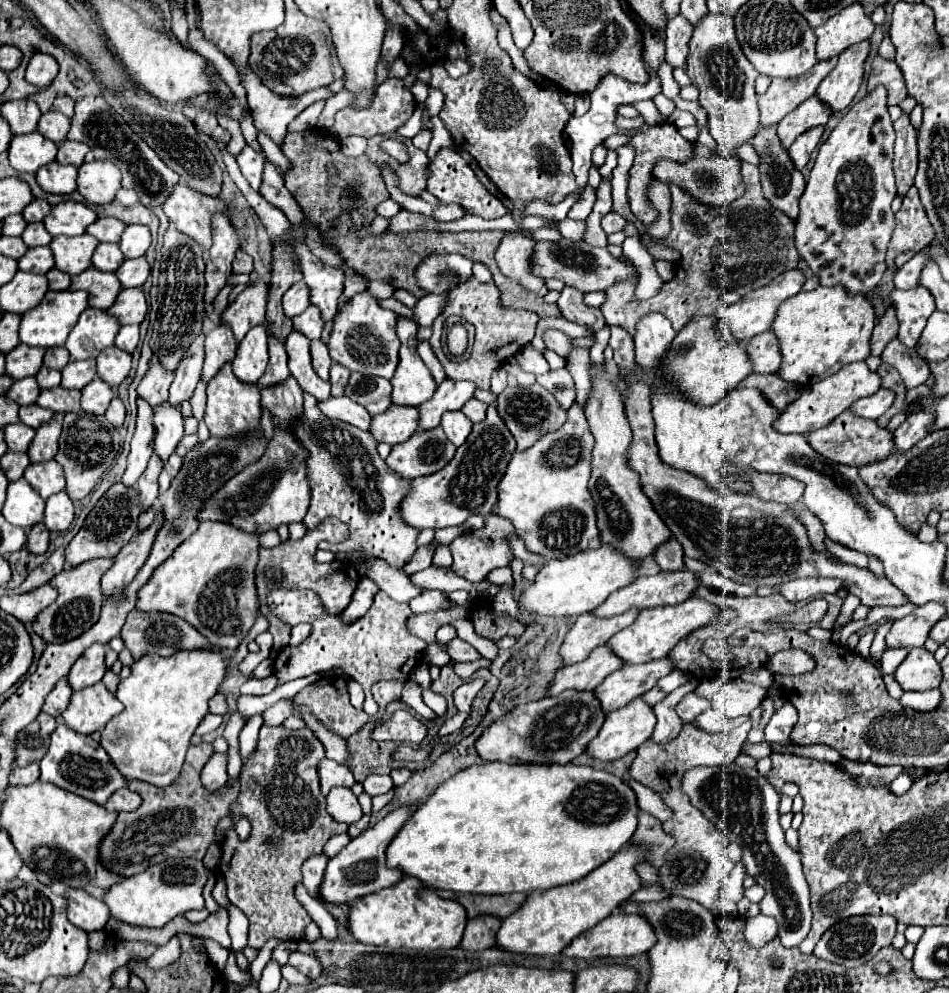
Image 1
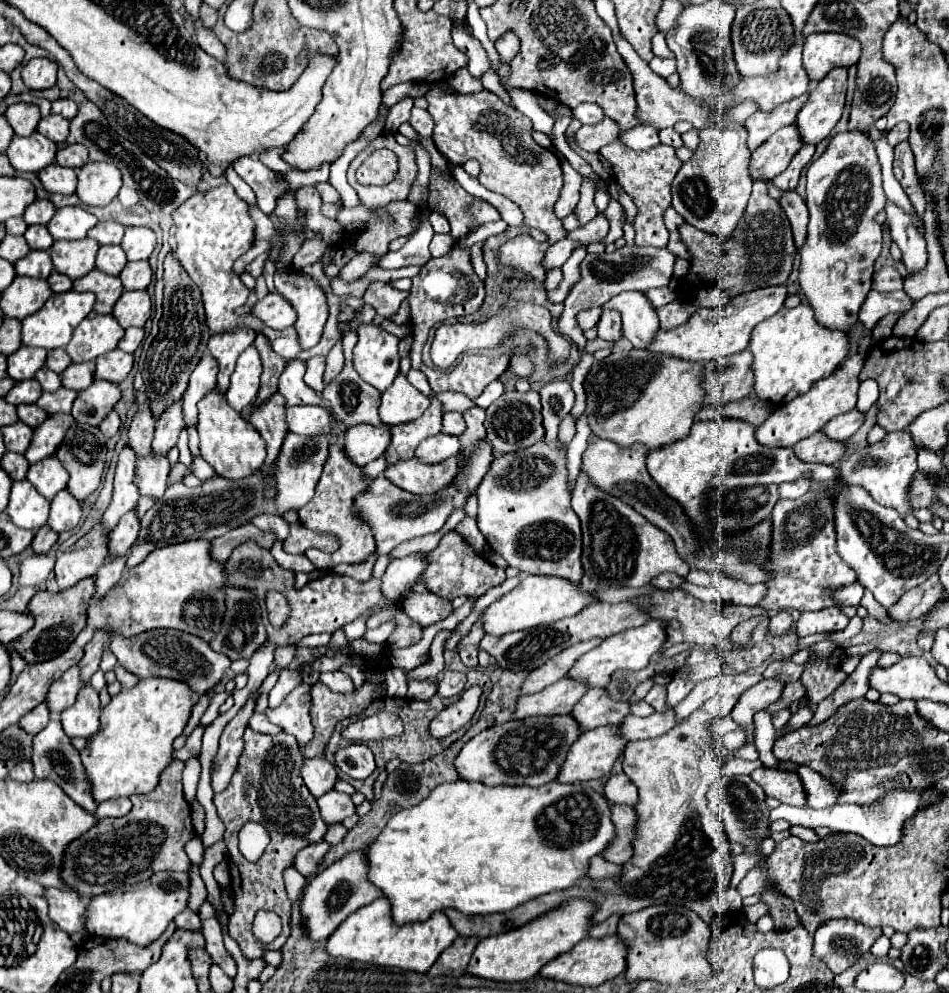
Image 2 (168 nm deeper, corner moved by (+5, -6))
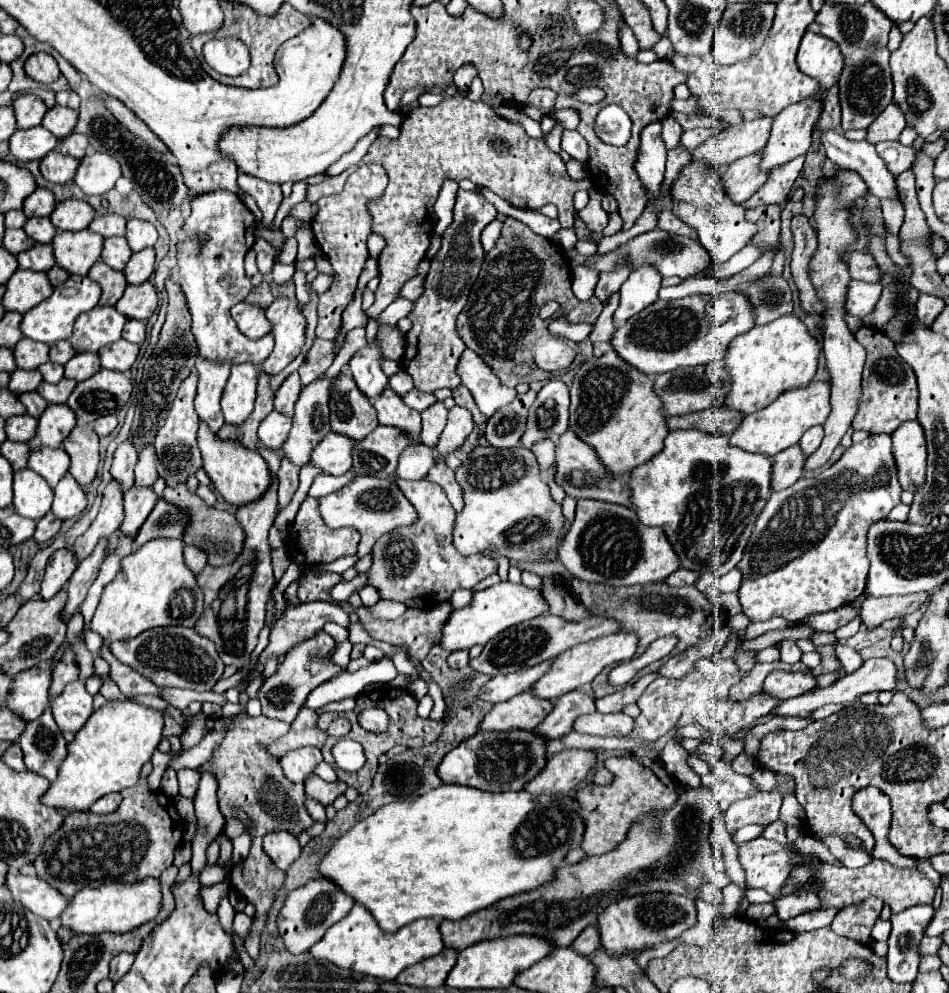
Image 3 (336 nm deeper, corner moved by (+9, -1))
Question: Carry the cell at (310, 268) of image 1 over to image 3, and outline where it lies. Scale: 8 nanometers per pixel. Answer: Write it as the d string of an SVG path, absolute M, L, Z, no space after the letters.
M277 298L265 310L265 316L271 324L275 348L261 364L261 372L275 376L301 352L305 344L305 316L299 302L289 298Z

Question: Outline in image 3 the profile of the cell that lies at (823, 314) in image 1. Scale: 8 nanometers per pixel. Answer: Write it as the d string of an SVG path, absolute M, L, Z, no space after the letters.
M793 314L777 318L767 326L755 326L753 330L737 336L729 344L723 358L723 368L727 370L731 382L729 390L725 392L723 406L729 406L731 410L739 410L743 414L751 414L769 406L785 390L809 384L817 372L819 352L821 344Z

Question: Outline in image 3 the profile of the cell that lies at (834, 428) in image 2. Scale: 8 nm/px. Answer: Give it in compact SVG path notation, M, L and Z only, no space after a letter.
M813 426L813 430L807 430L801 440L799 440L799 448L803 452L805 458L809 458L821 444L821 438L823 438L823 426Z

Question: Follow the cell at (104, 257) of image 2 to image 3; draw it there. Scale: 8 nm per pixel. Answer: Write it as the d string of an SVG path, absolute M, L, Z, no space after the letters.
M121 236L121 238L107 238L105 240L105 246L103 246L103 254L101 254L101 260L105 264L109 264L111 268L119 268L123 270L131 258L131 248L127 244L127 240Z

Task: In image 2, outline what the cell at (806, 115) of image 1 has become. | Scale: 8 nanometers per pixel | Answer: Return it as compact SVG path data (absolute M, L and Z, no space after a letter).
M787 125L771 135L761 147L757 147L751 155L751 177L753 179L773 179L781 171L785 171L787 163L801 149L803 141L797 133L795 125Z

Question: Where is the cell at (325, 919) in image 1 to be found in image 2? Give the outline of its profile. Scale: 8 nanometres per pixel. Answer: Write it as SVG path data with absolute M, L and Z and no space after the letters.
M291 867L289 871L285 871L285 889L287 889L287 897L289 897L293 903L301 899L303 887L305 887L305 877L303 877L303 875L297 875L295 867Z

